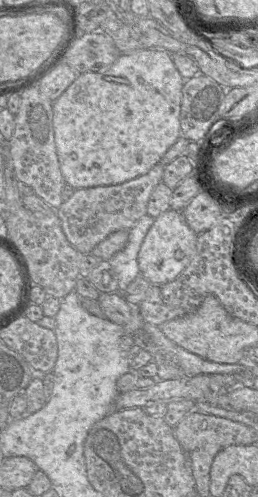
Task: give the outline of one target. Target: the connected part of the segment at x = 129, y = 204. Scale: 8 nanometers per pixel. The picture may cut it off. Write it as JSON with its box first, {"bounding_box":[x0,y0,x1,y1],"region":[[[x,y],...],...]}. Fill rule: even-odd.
{"bounding_box":[57,163,164,254],"region":[[[158,163],[146,174],[120,184],[75,189],[72,196],[57,208],[57,216],[60,219],[63,233],[68,242],[80,254],[89,254],[111,233],[122,229],[131,229],[142,216],[147,214],[150,195],[155,186],[162,182],[164,167]]]}

